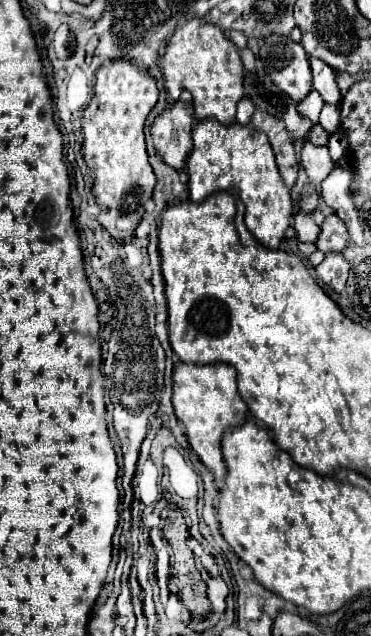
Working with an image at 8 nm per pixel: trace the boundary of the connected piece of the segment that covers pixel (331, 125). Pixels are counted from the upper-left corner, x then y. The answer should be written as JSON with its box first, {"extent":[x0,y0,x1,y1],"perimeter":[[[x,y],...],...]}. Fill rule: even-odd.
{"extent":[319,104,340,134],"perimeter":[[[325,104],[320,112],[319,123],[330,134],[340,128],[340,109],[340,105]]]}

